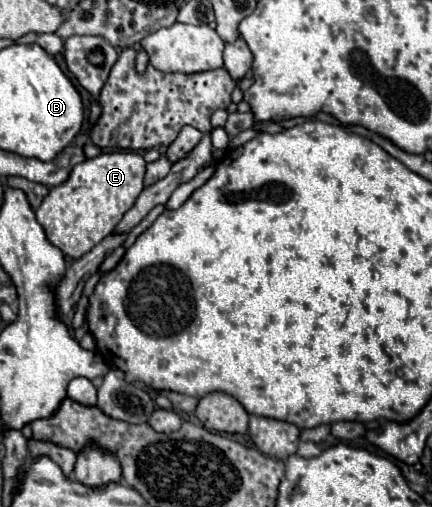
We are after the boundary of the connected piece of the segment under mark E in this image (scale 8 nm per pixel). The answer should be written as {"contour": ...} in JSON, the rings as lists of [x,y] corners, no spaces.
{"contour":[[[104,152],[78,164],[64,184],[50,188],[50,194],[36,210],[46,238],[72,260],[88,254],[104,236],[114,232],[122,216],[132,208],[144,188],[144,172],[146,160],[138,152]]]}

